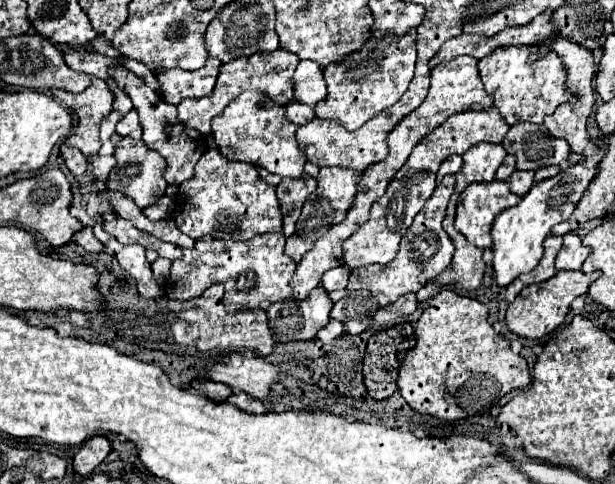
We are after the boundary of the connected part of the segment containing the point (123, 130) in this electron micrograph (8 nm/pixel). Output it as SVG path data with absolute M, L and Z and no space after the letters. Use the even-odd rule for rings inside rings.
M131 111L127 113L119 123L117 123L117 133L121 137L129 135L133 139L141 139L141 125L139 125L139 119L137 119L137 113Z

